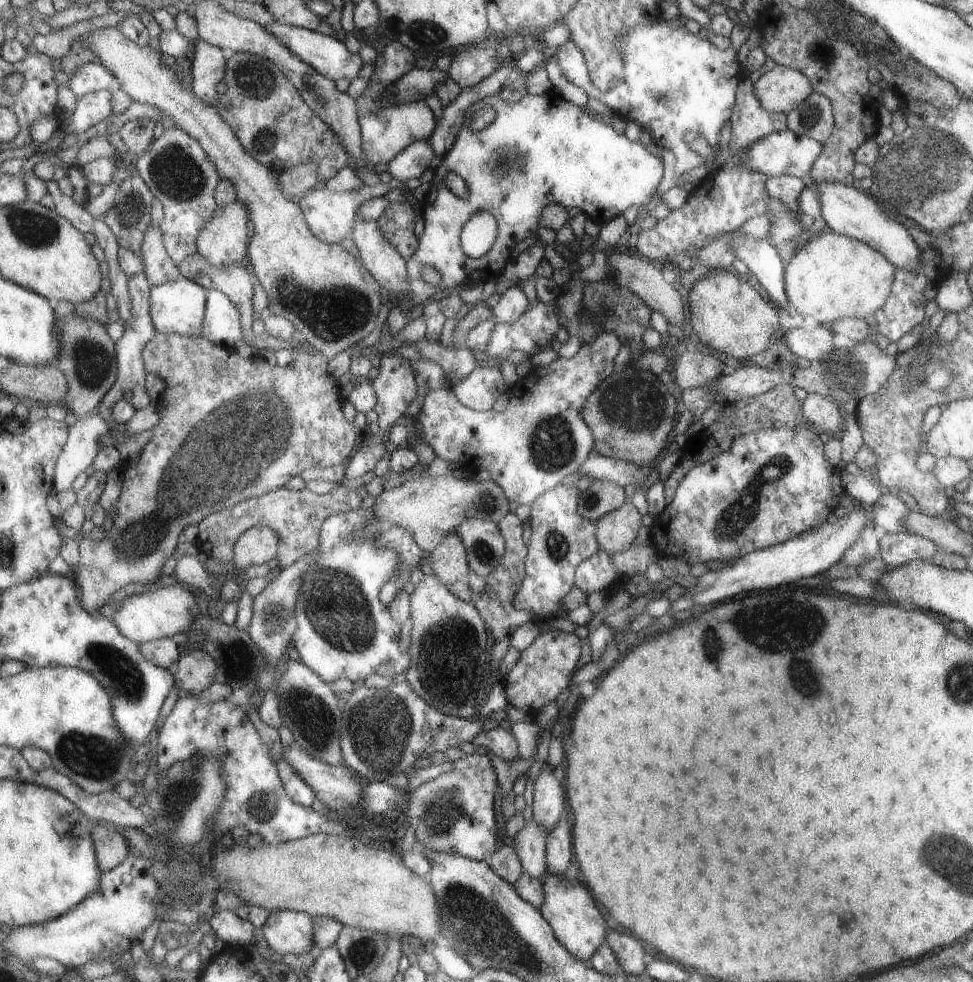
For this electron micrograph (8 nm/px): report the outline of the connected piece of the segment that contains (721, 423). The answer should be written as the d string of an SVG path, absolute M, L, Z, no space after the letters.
M783 384L773 386L773 388L764 394L739 400L736 404L731 403L726 406L727 408L725 408L721 416L712 424L709 424L705 430L699 432L697 436L689 438L689 442L685 446L678 446L679 450L683 450L683 454L680 454L677 466L673 468L666 480L662 482L665 505L669 505L669 502L671 502L674 496L673 492L675 492L676 487L682 480L681 476L687 470L691 470L691 468L709 461L715 457L715 454L719 454L723 450L727 450L733 438L751 433L752 431L761 431L768 427L794 428L796 425L803 423L800 403L795 398L793 391L793 387Z

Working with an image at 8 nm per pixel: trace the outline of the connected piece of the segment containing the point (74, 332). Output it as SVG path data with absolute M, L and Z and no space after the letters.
M75 314L61 326L64 354L57 362L57 368L66 375L68 383L68 394L63 402L77 422L99 415L98 409L102 401L116 382L118 376L116 342L113 342L113 338L107 334L105 326L79 318Z

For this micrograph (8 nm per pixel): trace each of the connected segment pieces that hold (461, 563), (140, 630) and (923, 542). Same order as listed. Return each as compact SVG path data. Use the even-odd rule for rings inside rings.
M453 532L445 541L429 554L435 576L443 578L447 585L465 579L470 572L467 548L459 534Z
M174 584L173 586L161 586L151 592L135 594L121 602L120 608L113 614L115 626L121 630L123 636L127 636L135 643L143 645L149 641L175 637L181 632L191 630L195 616L199 614L197 604L195 604L196 593L187 586Z
M907 532L885 533L878 541L878 557L890 568L896 568L913 560L930 561L939 548L925 538Z

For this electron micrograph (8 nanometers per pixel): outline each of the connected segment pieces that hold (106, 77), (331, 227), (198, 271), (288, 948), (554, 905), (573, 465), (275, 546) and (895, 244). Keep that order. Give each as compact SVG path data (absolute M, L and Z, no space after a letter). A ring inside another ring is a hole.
M90 63L81 66L69 84L71 91L82 98L88 93L113 91L118 87L116 75L102 63Z
M382 181L375 186L371 186L371 184L369 186L365 185L360 191L334 192L326 185L319 184L297 203L302 207L303 213L306 215L308 226L318 238L329 243L340 244L353 233L359 208L373 198L384 197L394 185L392 182L384 183Z
M197 252L195 255L188 257L186 261L179 263L178 266L184 278L197 282L209 290L222 291L239 308L242 315L244 340L247 344L251 344L252 347L253 340L256 337L263 337L253 334L253 321L256 320L253 310L253 294L255 294L255 286L257 286L259 280L246 263L229 267L215 267Z
M271 911L261 927L269 947L279 955L307 953L312 944L313 918L294 911Z
M549 874L542 876L543 899L538 909L540 916L547 922L553 937L567 953L577 961L587 960L605 944L607 928L605 920L597 912L593 898L583 886L569 884L564 878L553 878Z
M603 331L593 341L583 343L578 352L571 357L557 357L553 362L544 367L533 366L517 383L518 388L521 389L519 390L519 395L509 396L507 405L503 411L496 411L492 408L485 411L475 411L474 409L468 408L461 402L458 402L452 387L440 386L436 390L431 390L427 392L424 398L424 404L419 416L419 420L421 420L421 422L419 422L421 436L423 436L424 440L436 451L438 457L449 463L453 462L456 465L458 464L460 470L463 470L465 473L473 471L476 473L478 470L488 472L489 479L501 488L501 491L508 502L515 502L515 504L518 505L530 505L530 503L535 501L542 493L549 491L561 482L569 480L570 476L577 471L577 468L579 468L588 456L592 454L592 433L580 418L580 409L591 395L591 392L607 378L607 376L612 374L614 359L616 358L620 347L621 342L619 342L619 338L613 331Z
M255 526L237 540L234 547L236 572L257 566L276 558L279 551L279 536L271 528Z
M809 178L804 179L806 185L813 187L818 192L820 216L818 224L821 229L828 232L837 232L843 236L867 244L873 250L881 252L881 255L889 260L896 270L915 270L920 263L920 251L915 245L908 230L895 222L889 216L883 214L869 195L861 189L843 187L830 183L815 185Z

